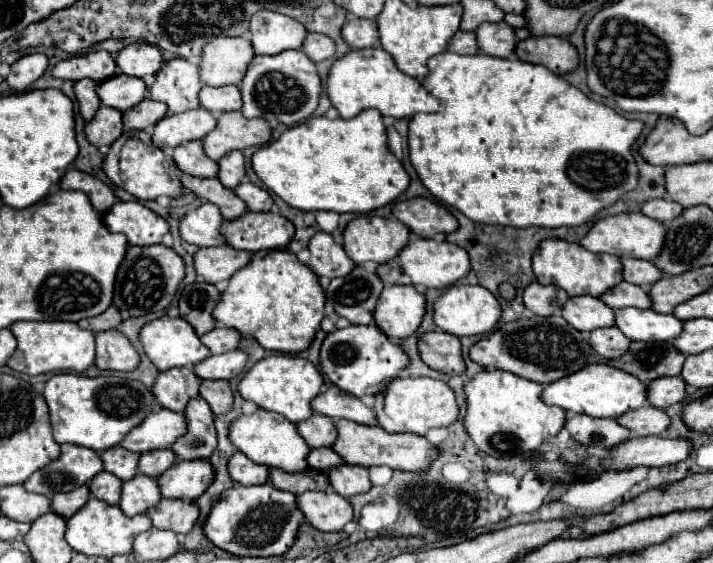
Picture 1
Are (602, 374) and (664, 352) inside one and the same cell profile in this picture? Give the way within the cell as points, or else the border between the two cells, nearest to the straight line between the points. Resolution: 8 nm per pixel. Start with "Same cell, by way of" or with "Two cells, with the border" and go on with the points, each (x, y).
Two cells, with the border (603, 362), (603, 364), (608, 364), (613, 366), (613, 368), (630, 373), (631, 376), (637, 377), (647, 386)

